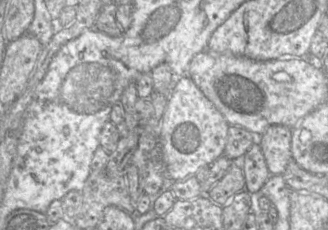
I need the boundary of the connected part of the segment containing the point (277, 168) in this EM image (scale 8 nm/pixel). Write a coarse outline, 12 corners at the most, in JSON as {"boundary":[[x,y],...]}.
{"boundary":[[271,125],[259,145],[271,175],[292,159],[292,128]]}

